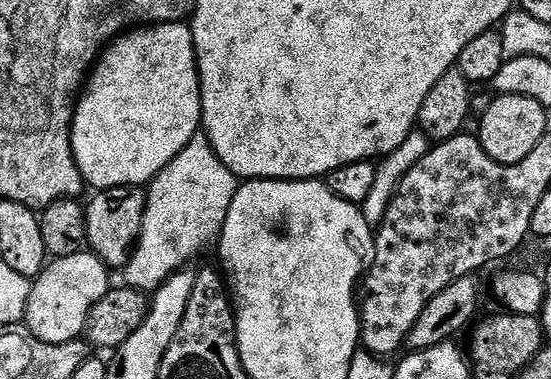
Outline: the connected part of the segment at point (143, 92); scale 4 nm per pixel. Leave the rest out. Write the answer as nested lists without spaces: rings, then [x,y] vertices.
[[[181,20],[179,22],[145,24],[139,28],[132,28],[121,33],[101,53],[90,77],[87,79],[86,89],[79,95],[78,105],[72,120],[72,149],[76,151],[76,161],[80,164],[87,185],[88,182],[92,186],[98,185],[99,182],[106,182],[104,184],[136,184],[140,182],[138,181],[139,178],[151,179],[163,172],[192,143],[192,139],[197,137],[199,130],[196,129],[199,128],[200,122],[202,123],[204,118],[205,99],[202,97],[202,70],[196,67],[196,42],[198,46],[198,38],[197,35],[196,38],[192,35],[192,30],[187,26],[188,24],[187,21]]]

